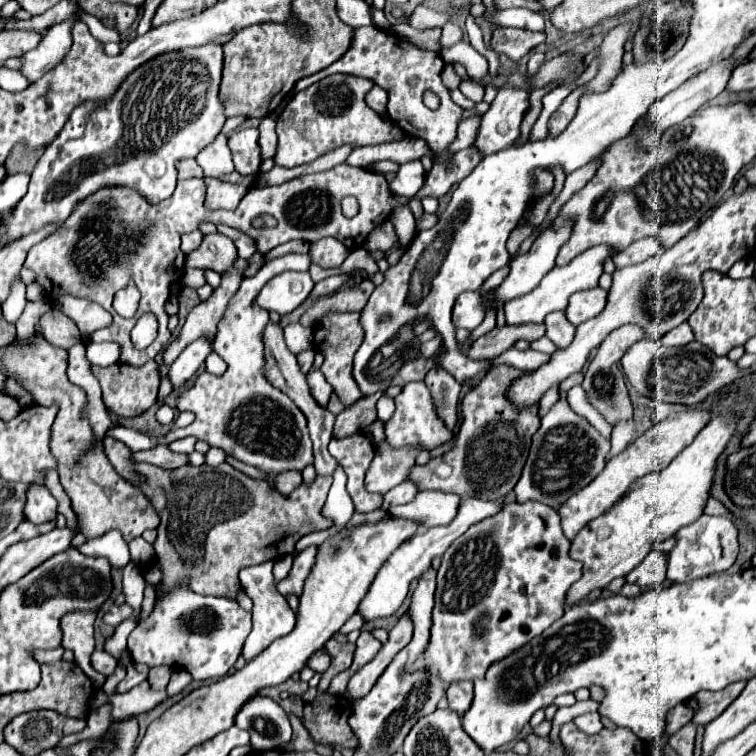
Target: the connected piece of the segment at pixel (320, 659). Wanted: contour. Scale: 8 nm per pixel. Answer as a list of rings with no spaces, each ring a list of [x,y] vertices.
[[[319,650],[319,654],[313,654],[313,656],[311,656],[309,668],[311,668],[313,672],[321,674],[321,672],[325,672],[325,670],[327,670],[327,662],[331,662],[331,660],[329,660],[327,650]]]

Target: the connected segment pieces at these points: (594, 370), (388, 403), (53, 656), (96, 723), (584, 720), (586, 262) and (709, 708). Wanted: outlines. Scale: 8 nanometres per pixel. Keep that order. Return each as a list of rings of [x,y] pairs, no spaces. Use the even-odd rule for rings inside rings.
[[[621,326],[617,330],[613,330],[605,342],[599,346],[597,356],[589,362],[589,368],[585,372],[585,380],[583,380],[583,390],[587,396],[587,402],[607,420],[609,426],[615,426],[619,420],[631,420],[633,416],[633,408],[627,396],[627,388],[625,388],[625,378],[621,374],[621,370],[615,370],[619,364],[619,358],[623,354],[623,350],[627,350],[627,346],[631,346],[631,342],[637,342],[639,338],[643,338],[643,330],[639,330],[639,326]]]
[[[383,394],[383,398],[379,398],[377,402],[377,418],[387,422],[387,418],[391,418],[391,414],[395,412],[395,404],[393,404],[393,398],[389,398],[387,394]]]
[[[53,648],[53,650],[33,650],[33,658],[43,664],[43,662],[57,662],[63,656],[63,648]]]
[[[101,706],[99,710],[91,712],[89,714],[89,720],[87,720],[87,728],[79,734],[71,734],[67,738],[63,738],[59,742],[59,746],[71,746],[79,740],[89,740],[89,738],[97,738],[99,734],[103,734],[107,728],[109,728],[109,714],[111,714],[111,706]]]
[[[597,712],[577,716],[573,722],[575,722],[575,724],[577,724],[577,728],[579,728],[581,732],[585,732],[585,734],[597,734],[597,732],[601,732],[601,730],[603,730],[601,718],[599,718],[599,714],[597,714]]]
[[[593,246],[585,252],[581,252],[579,256],[575,256],[575,260],[567,266],[555,266],[553,270],[549,270],[543,280],[539,282],[539,286],[533,292],[527,292],[523,296],[517,296],[513,300],[509,300],[505,304],[505,316],[507,316],[507,324],[523,324],[523,322],[543,322],[543,318],[549,312],[555,310],[565,310],[567,300],[571,294],[579,292],[579,290],[589,290],[595,288],[599,282],[599,276],[603,274],[603,264],[607,258],[611,258],[615,254],[615,250],[611,250],[611,246]]]
[[[733,682],[731,686],[719,690],[719,692],[709,692],[709,690],[699,690],[697,700],[699,700],[699,712],[693,716],[693,724],[709,724],[715,720],[745,688],[745,682]]]

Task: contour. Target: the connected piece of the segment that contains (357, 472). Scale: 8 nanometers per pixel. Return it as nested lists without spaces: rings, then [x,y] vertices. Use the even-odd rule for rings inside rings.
[[[359,432],[349,438],[332,438],[328,450],[336,458],[347,475],[346,489],[357,512],[371,512],[381,506],[381,494],[369,494],[363,486],[365,472],[371,466],[375,450],[369,438]]]

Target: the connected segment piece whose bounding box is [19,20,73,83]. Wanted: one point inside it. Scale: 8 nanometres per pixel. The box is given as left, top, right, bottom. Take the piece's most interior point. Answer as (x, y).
(53, 45)

